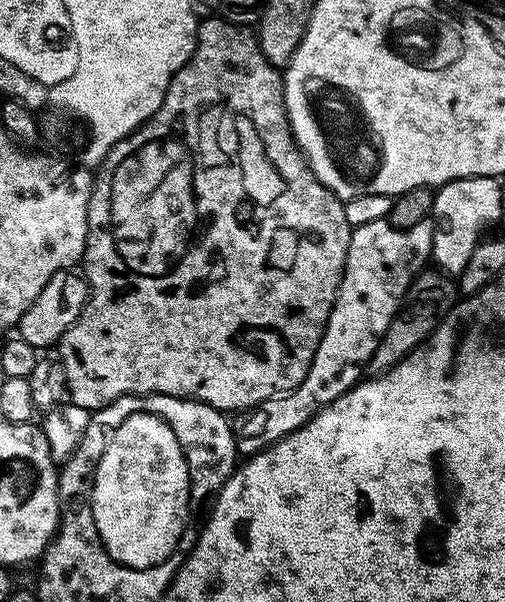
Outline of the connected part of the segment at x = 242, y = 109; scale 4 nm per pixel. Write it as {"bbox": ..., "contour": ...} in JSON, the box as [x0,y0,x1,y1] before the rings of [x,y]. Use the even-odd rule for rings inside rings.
{"bbox":[58,19,354,414],"contour":[[[201,19],[196,29],[196,49],[188,61],[178,70],[178,74],[174,74],[174,78],[166,85],[166,98],[162,98],[162,106],[158,106],[156,113],[145,124],[134,128],[126,138],[122,138],[116,143],[108,151],[108,157],[100,163],[98,171],[95,173],[92,197],[88,207],[88,237],[86,238],[82,261],[82,275],[89,290],[88,301],[85,302],[74,326],[70,326],[70,330],[66,330],[66,334],[62,334],[58,345],[61,360],[59,363],[62,365],[67,384],[67,395],[70,397],[71,403],[89,410],[99,410],[123,396],[177,396],[179,400],[197,400],[199,404],[209,404],[222,413],[235,414],[241,412],[243,408],[258,406],[262,402],[266,402],[266,398],[274,398],[284,395],[285,392],[293,392],[306,378],[306,374],[310,370],[310,362],[314,362],[314,354],[324,336],[332,308],[336,305],[336,295],[340,292],[340,283],[344,277],[348,247],[354,229],[352,224],[348,225],[348,212],[344,208],[347,208],[345,201],[334,195],[313,174],[311,164],[308,163],[292,136],[292,127],[288,121],[286,106],[284,105],[284,81],[281,69],[275,68],[270,62],[266,62],[266,54],[262,54],[257,33],[253,29],[251,32],[250,29],[243,28],[240,24],[231,24],[228,20]]]}

